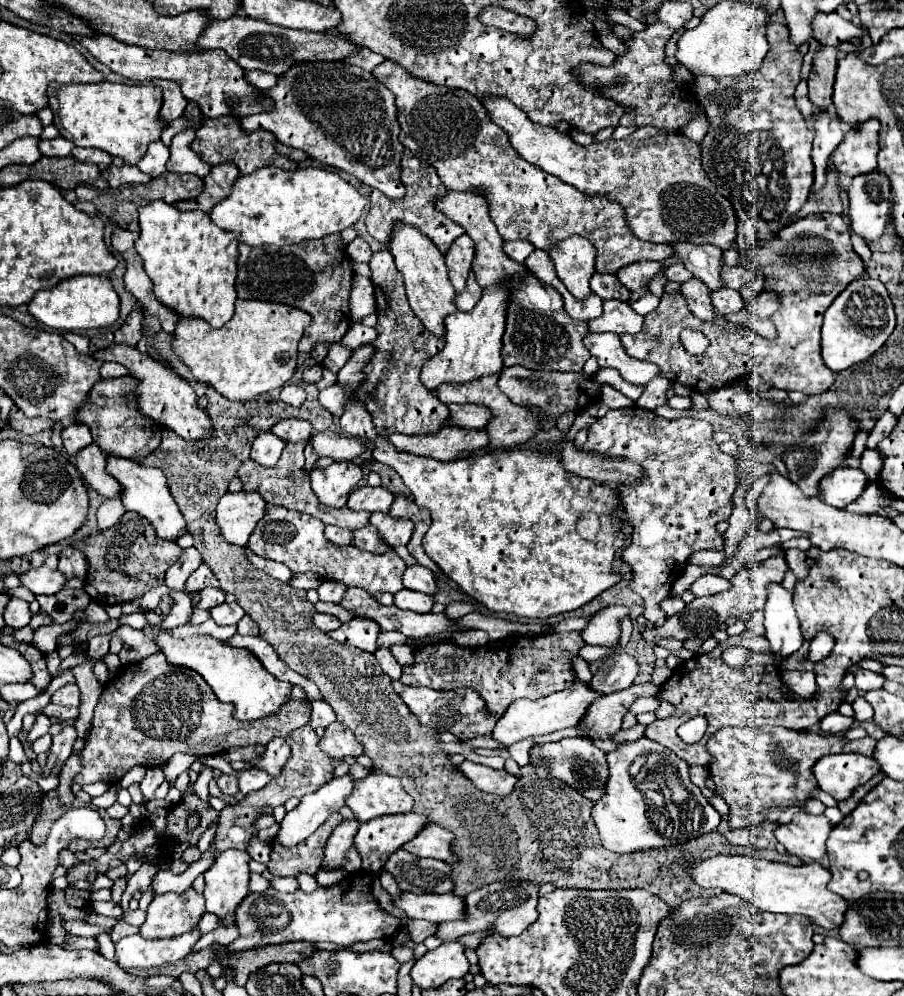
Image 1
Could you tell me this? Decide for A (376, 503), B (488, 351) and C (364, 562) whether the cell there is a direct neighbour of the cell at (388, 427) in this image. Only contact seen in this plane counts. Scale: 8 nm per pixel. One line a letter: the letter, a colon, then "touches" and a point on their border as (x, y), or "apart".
A: apart
B: touches (428, 361)
C: apart

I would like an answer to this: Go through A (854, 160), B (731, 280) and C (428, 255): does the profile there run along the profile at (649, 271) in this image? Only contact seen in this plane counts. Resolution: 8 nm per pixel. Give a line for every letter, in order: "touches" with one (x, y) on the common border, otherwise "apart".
A: apart
B: apart
C: apart

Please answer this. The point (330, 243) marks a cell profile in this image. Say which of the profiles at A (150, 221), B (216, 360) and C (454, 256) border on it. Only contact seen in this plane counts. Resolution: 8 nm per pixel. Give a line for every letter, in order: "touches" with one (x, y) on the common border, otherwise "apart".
A: touches (236, 271)
B: touches (285, 305)
C: apart

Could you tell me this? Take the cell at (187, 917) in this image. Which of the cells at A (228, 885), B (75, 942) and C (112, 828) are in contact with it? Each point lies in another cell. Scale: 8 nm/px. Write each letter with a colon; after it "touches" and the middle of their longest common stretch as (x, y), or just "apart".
A: touches (204, 903)
B: apart
C: apart

